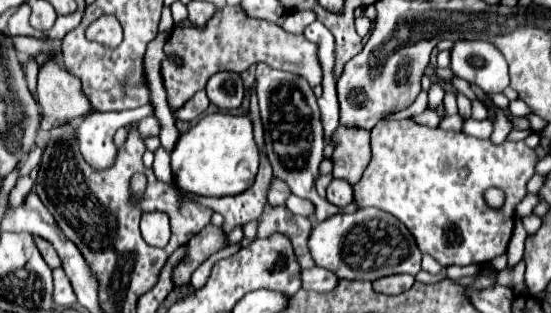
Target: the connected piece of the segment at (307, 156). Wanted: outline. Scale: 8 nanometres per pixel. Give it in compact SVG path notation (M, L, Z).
M257 65L257 97L259 97L259 109L265 129L265 147L267 157L271 161L273 173L289 183L291 191L303 199L309 199L315 203L315 219L323 221L339 213L339 207L329 203L327 199L319 197L315 191L315 179L317 179L317 165L323 159L323 147L325 147L325 135L323 135L323 123L321 123L321 111L317 105L317 97L313 95L311 85L293 73L273 69L269 65Z

